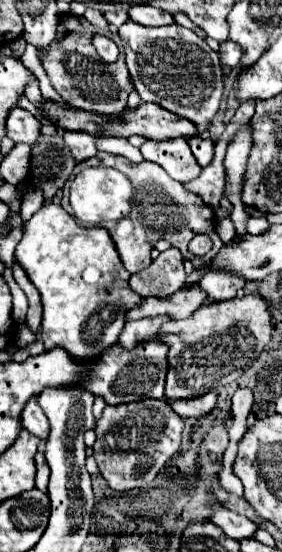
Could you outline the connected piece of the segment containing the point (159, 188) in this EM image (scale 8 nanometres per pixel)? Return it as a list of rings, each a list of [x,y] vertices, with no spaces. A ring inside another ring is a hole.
[[[98,152],[96,156],[82,160],[73,170],[76,176],[87,166],[110,166],[110,168],[120,168],[124,174],[128,174],[128,178],[134,182],[134,204],[132,204],[132,212],[128,214],[128,218],[124,218],[124,234],[110,234],[116,250],[120,254],[120,260],[124,264],[124,268],[128,272],[140,272],[144,270],[152,258],[150,258],[150,250],[154,248],[154,244],[164,238],[168,240],[172,246],[176,246],[178,250],[182,250],[182,256],[188,258],[194,266],[204,266],[204,262],[210,262],[210,258],[214,258],[222,246],[222,240],[216,236],[216,216],[214,210],[202,202],[200,196],[196,196],[194,192],[190,192],[184,184],[180,182],[172,182],[172,178],[168,178],[168,174],[164,174],[164,170],[160,170],[160,166],[156,166],[154,162],[140,162],[134,164],[124,156],[116,156],[110,152]],[[196,234],[206,234],[212,238],[212,250],[208,254],[196,256],[188,250],[188,242],[196,236]]]

